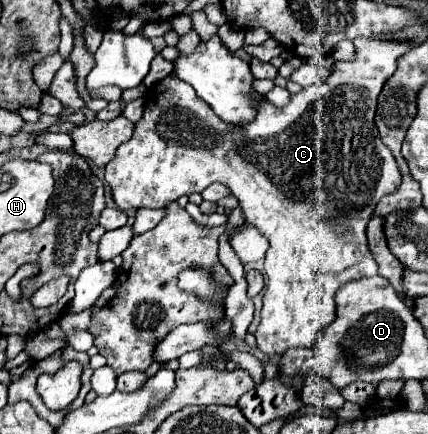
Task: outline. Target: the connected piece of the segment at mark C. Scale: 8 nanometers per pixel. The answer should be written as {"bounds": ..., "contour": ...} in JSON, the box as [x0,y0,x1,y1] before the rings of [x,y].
{"bounds":[106,39,408,357],"contour":[[[354,39],[354,45],[356,45],[358,53],[356,53],[356,59],[352,63],[334,63],[332,73],[330,73],[330,77],[326,81],[314,83],[314,85],[298,91],[296,95],[292,95],[292,99],[290,99],[290,103],[286,107],[274,107],[272,103],[262,101],[256,119],[248,127],[226,125],[210,109],[210,105],[206,105],[202,99],[198,99],[196,91],[188,83],[184,83],[182,79],[178,79],[172,73],[170,77],[162,79],[162,83],[158,83],[156,87],[152,87],[146,93],[146,97],[144,97],[144,117],[136,123],[132,139],[128,143],[120,145],[118,151],[116,151],[116,157],[106,165],[106,181],[108,181],[110,189],[112,189],[114,203],[122,211],[140,209],[140,207],[162,209],[166,203],[176,201],[182,195],[202,193],[210,183],[216,181],[230,187],[232,195],[238,199],[238,203],[242,207],[242,213],[244,213],[246,221],[250,221],[270,241],[270,249],[268,249],[266,261],[264,261],[264,271],[268,275],[268,283],[266,283],[266,293],[264,293],[262,321],[260,321],[260,327],[256,331],[258,347],[262,349],[262,353],[266,357],[284,355],[284,351],[288,351],[290,347],[312,347],[318,341],[318,335],[322,335],[322,329],[326,329],[336,319],[336,301],[334,301],[336,291],[348,281],[360,279],[360,277],[372,277],[376,273],[376,265],[374,265],[374,259],[372,259],[368,243],[366,243],[366,223],[370,221],[378,199],[382,195],[386,195],[386,193],[392,193],[400,185],[400,171],[396,167],[396,161],[394,161],[390,149],[384,147],[384,143],[382,143],[382,139],[378,135],[378,129],[376,129],[376,123],[374,123],[374,111],[376,111],[378,93],[382,91],[386,79],[396,71],[396,59],[408,51],[408,45],[406,43],[396,43],[396,41],[380,41],[380,39]]]}

